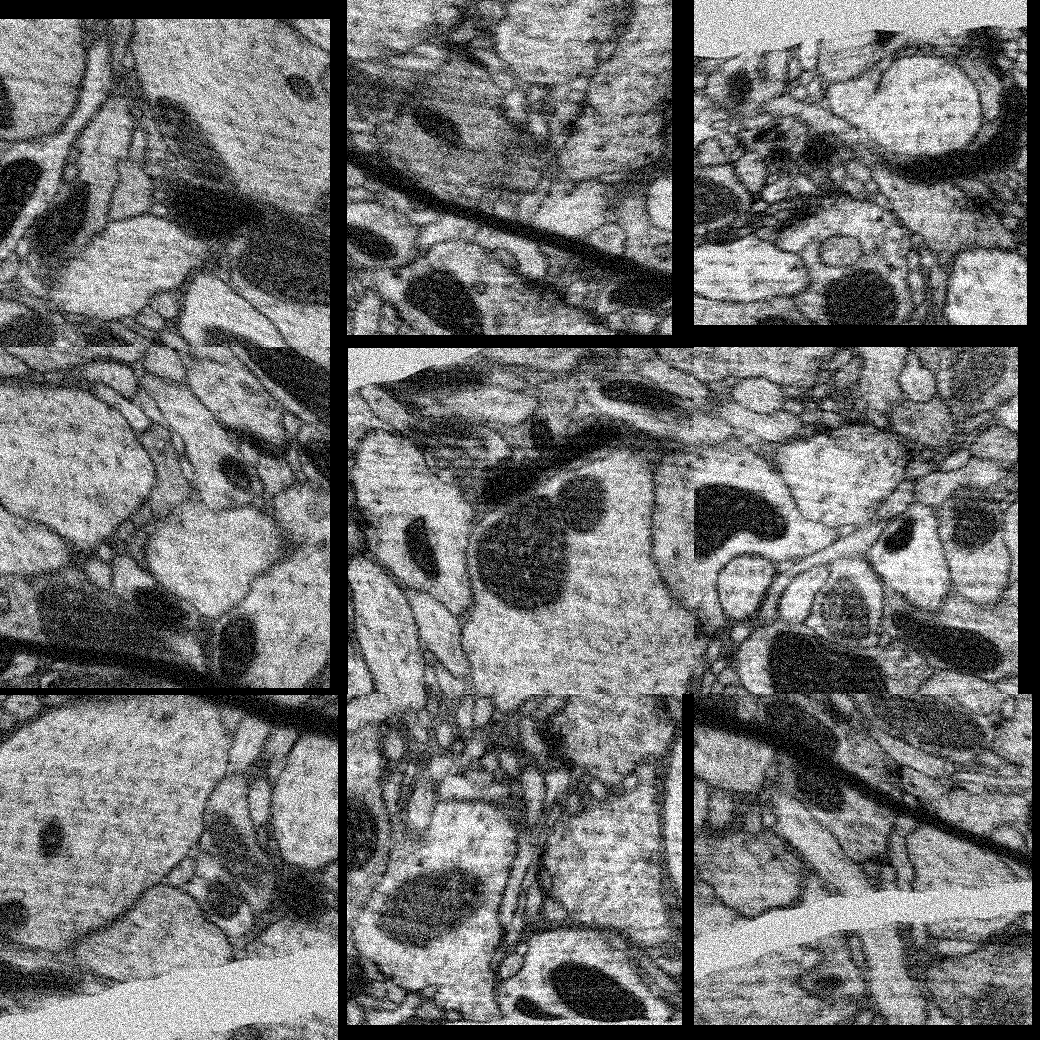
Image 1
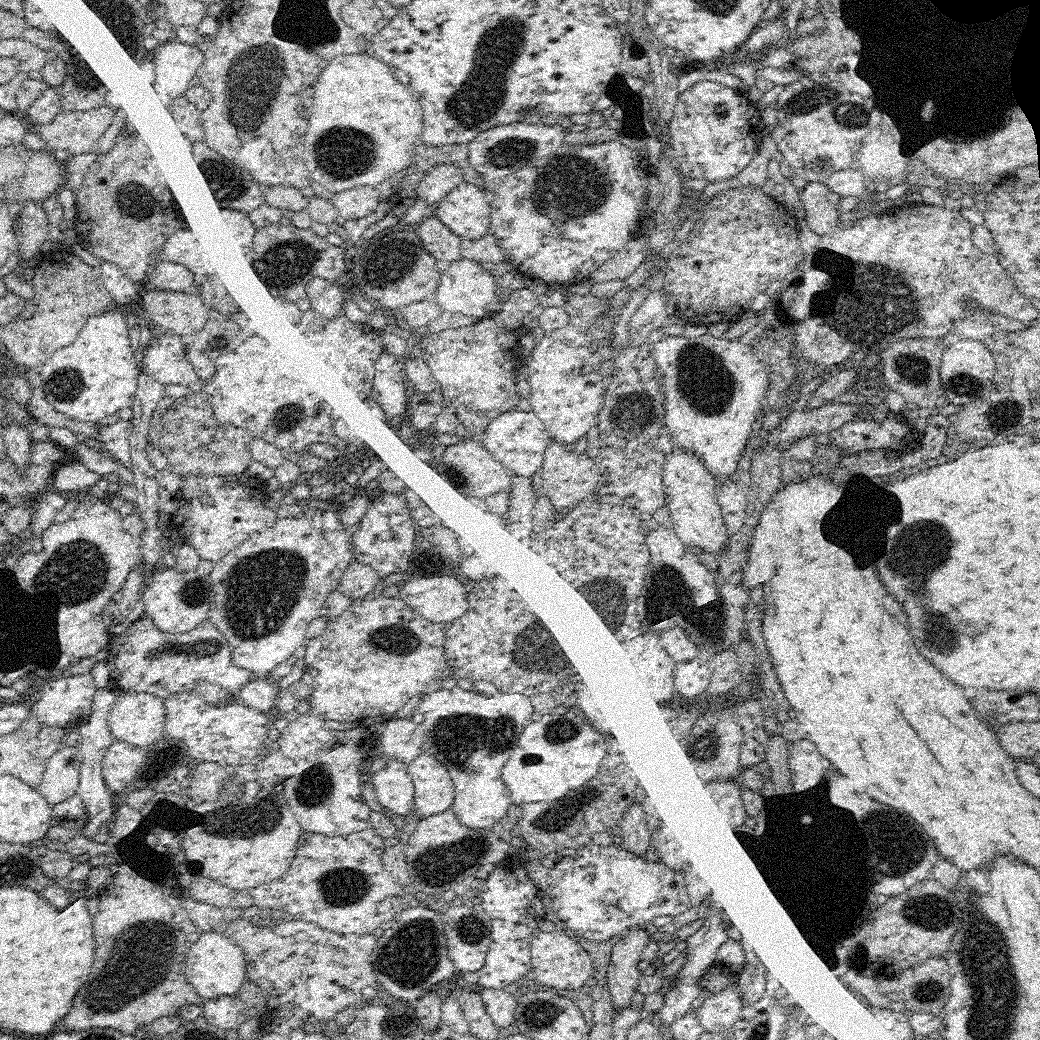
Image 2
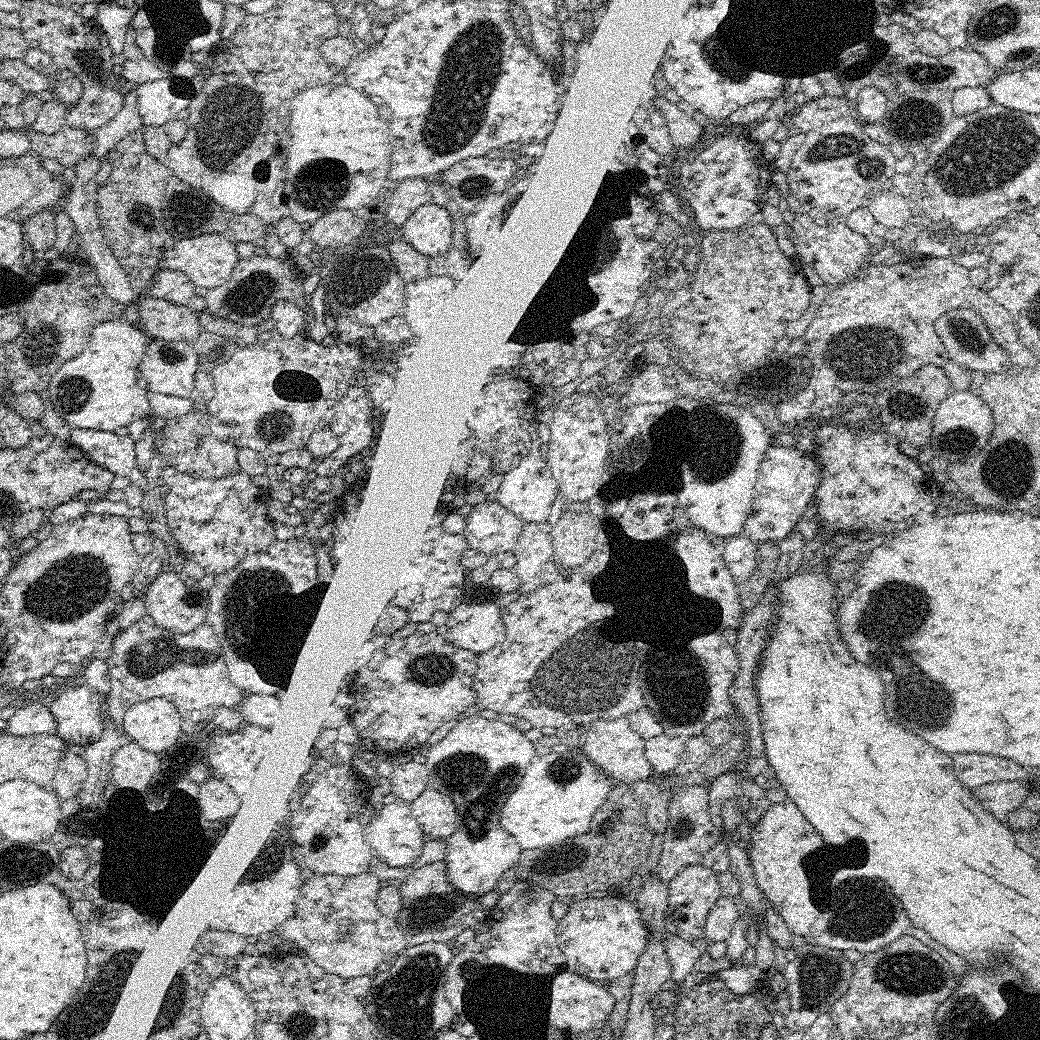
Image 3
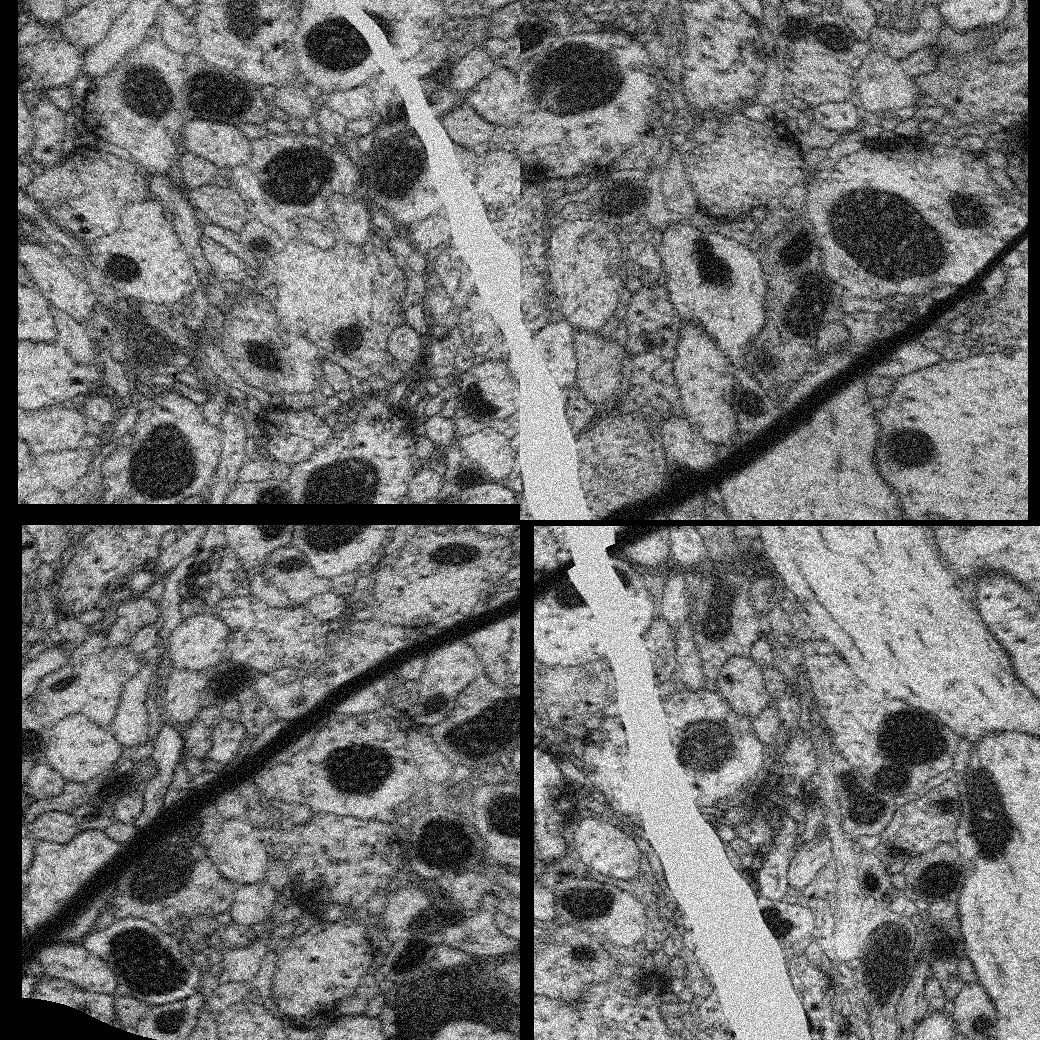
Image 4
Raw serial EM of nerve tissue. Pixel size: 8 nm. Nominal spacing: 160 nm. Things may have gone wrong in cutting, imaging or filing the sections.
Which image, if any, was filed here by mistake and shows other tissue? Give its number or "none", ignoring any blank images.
1

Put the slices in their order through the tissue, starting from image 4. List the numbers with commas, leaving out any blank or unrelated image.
4, 2, 3

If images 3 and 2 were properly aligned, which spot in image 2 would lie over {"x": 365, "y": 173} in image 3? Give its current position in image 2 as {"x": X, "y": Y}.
{"x": 391, "y": 143}

